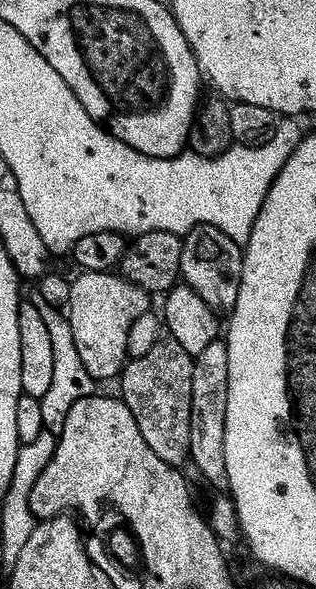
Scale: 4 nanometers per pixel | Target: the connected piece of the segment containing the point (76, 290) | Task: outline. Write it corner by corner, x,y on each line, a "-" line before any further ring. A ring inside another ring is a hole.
110,270
83,271
77,275
76,279
70,280
71,288
65,307
78,356
95,381
114,380
122,372
128,358
129,329
133,321
149,309
149,292

